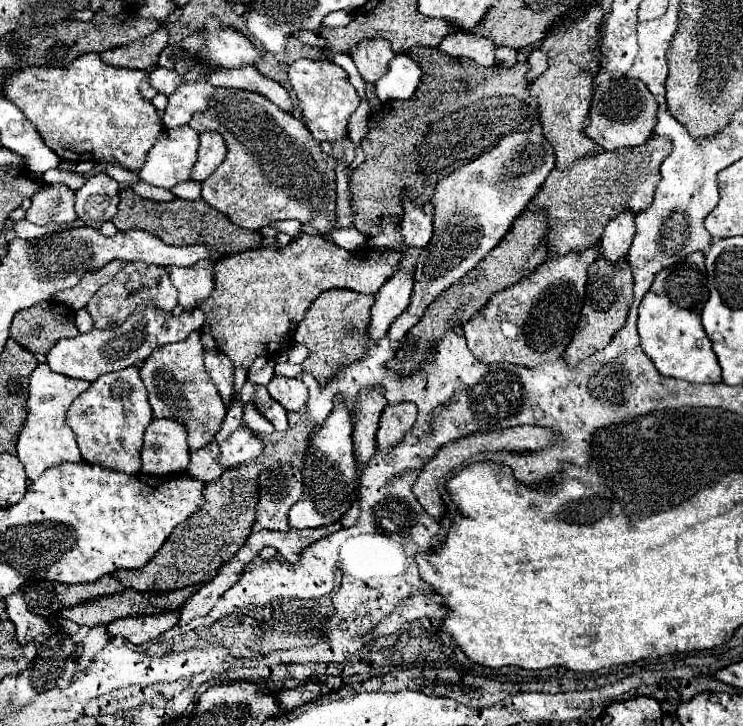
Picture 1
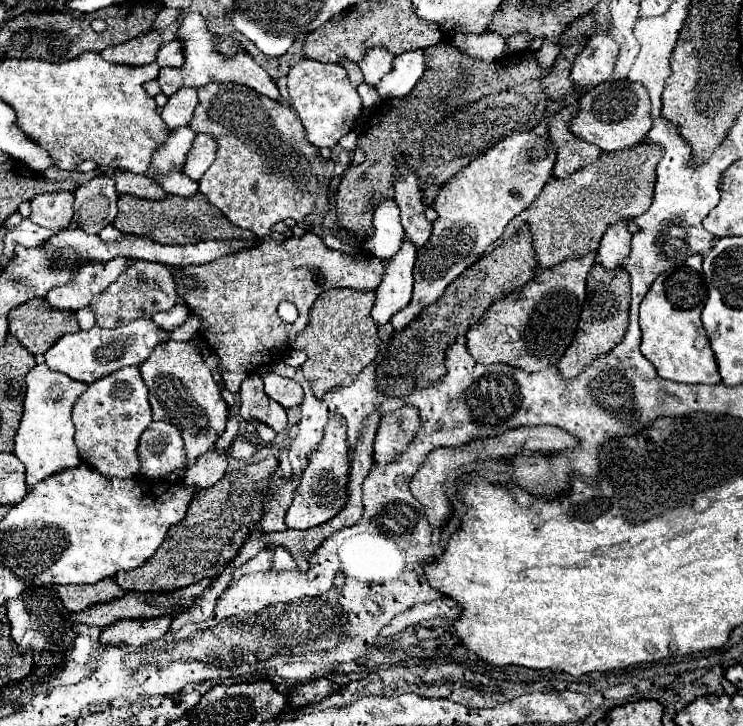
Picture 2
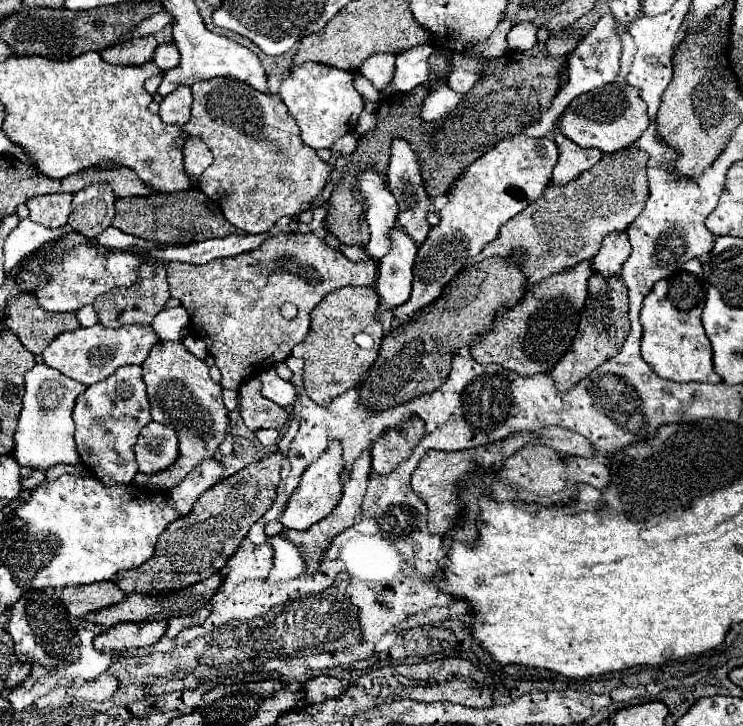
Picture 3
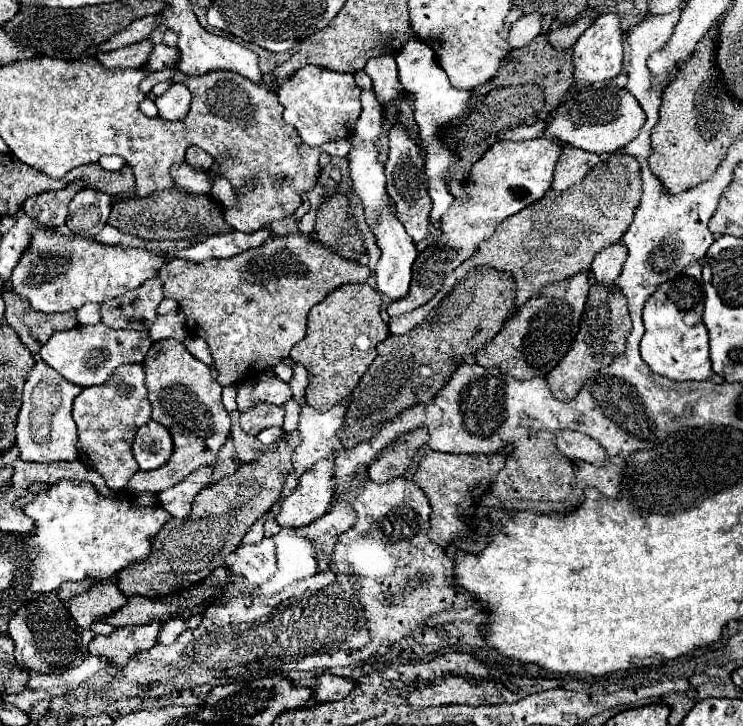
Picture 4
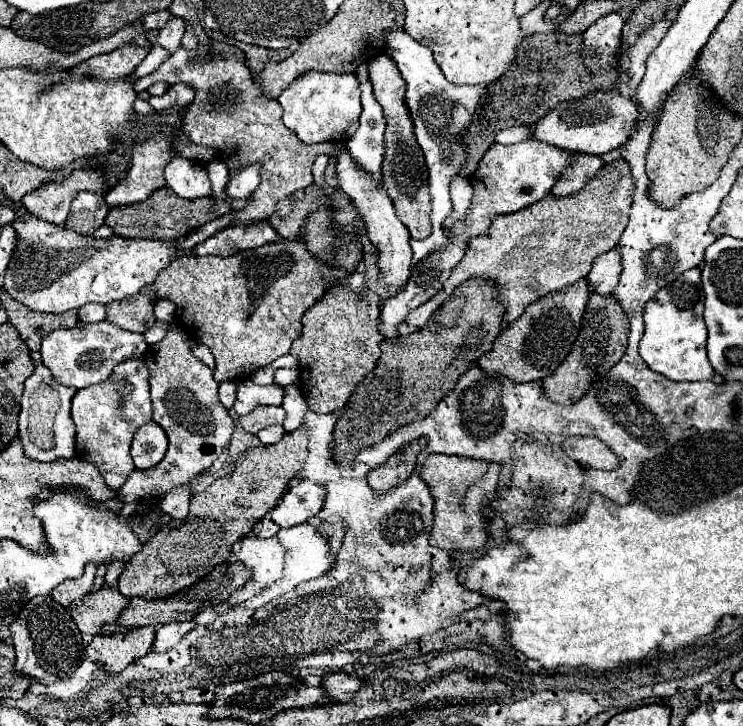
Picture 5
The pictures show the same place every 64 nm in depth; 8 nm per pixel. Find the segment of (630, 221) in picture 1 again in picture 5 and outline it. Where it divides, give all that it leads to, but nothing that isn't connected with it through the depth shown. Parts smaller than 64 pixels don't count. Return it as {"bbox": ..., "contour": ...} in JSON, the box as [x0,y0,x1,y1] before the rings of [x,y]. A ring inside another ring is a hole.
{"bbox":[586,250,620,296],"contour":[[[610,250],[606,254],[602,254],[598,260],[594,260],[594,266],[592,270],[588,272],[586,280],[588,284],[592,284],[594,292],[596,294],[602,294],[602,296],[610,296],[618,284],[618,278],[620,278],[620,260],[618,258],[618,250]]]}

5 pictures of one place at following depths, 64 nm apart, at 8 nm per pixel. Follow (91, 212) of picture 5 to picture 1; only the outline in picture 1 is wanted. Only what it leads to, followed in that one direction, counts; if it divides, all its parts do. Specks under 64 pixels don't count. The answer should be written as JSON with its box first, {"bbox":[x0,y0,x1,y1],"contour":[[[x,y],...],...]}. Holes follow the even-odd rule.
{"bbox":[76,174,118,230],"contour":[[[94,174],[88,182],[76,190],[76,214],[78,218],[98,230],[102,222],[108,222],[116,216],[118,206],[118,182],[108,174]]]}

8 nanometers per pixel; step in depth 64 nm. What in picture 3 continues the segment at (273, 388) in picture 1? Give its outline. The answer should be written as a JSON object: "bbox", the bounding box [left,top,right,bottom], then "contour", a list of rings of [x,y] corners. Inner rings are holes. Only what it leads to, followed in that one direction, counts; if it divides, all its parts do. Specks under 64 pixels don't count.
{"bbox":[260,368,296,408],"contour":[[[272,368],[262,372],[260,380],[262,380],[260,394],[264,398],[268,398],[268,400],[272,400],[272,402],[276,402],[278,406],[284,406],[284,408],[294,404],[294,400],[296,400],[296,388],[290,382],[278,378],[278,374]]]}

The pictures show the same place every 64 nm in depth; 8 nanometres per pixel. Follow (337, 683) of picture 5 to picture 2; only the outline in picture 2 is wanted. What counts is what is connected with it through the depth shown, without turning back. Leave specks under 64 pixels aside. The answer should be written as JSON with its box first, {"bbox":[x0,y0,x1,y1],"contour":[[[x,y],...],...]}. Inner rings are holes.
{"bbox":[290,678,338,706],"contour":[[[318,678],[318,680],[312,680],[312,682],[306,682],[306,684],[298,684],[290,694],[290,706],[306,706],[306,704],[312,704],[312,702],[320,702],[324,700],[326,696],[334,694],[338,688],[334,686],[332,680],[328,678]]]}

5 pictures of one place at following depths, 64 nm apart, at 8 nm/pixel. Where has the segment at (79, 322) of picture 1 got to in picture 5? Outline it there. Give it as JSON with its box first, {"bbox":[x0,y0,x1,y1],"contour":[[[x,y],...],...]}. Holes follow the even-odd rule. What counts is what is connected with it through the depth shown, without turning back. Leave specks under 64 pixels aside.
{"bbox":[80,304,106,322],"contour":[[[86,304],[80,308],[80,320],[82,322],[100,322],[106,318],[106,306],[104,304]]]}

